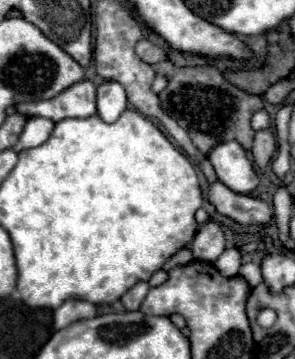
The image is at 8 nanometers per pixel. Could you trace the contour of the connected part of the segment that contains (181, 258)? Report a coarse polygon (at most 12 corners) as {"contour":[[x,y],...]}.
{"contour":[[188,248],[180,250],[176,256],[162,266],[168,272],[168,268],[176,264],[186,264],[192,260],[192,252]]}

